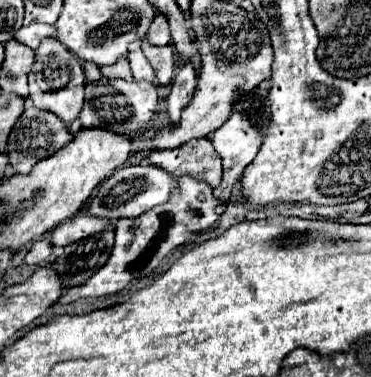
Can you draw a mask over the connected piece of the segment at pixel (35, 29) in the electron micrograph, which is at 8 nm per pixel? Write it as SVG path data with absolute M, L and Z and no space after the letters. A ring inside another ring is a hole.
M30 24L30 26L22 26L16 36L18 42L30 46L32 50L36 50L40 46L42 40L46 38L56 38L56 28L54 26L46 26L46 24Z

